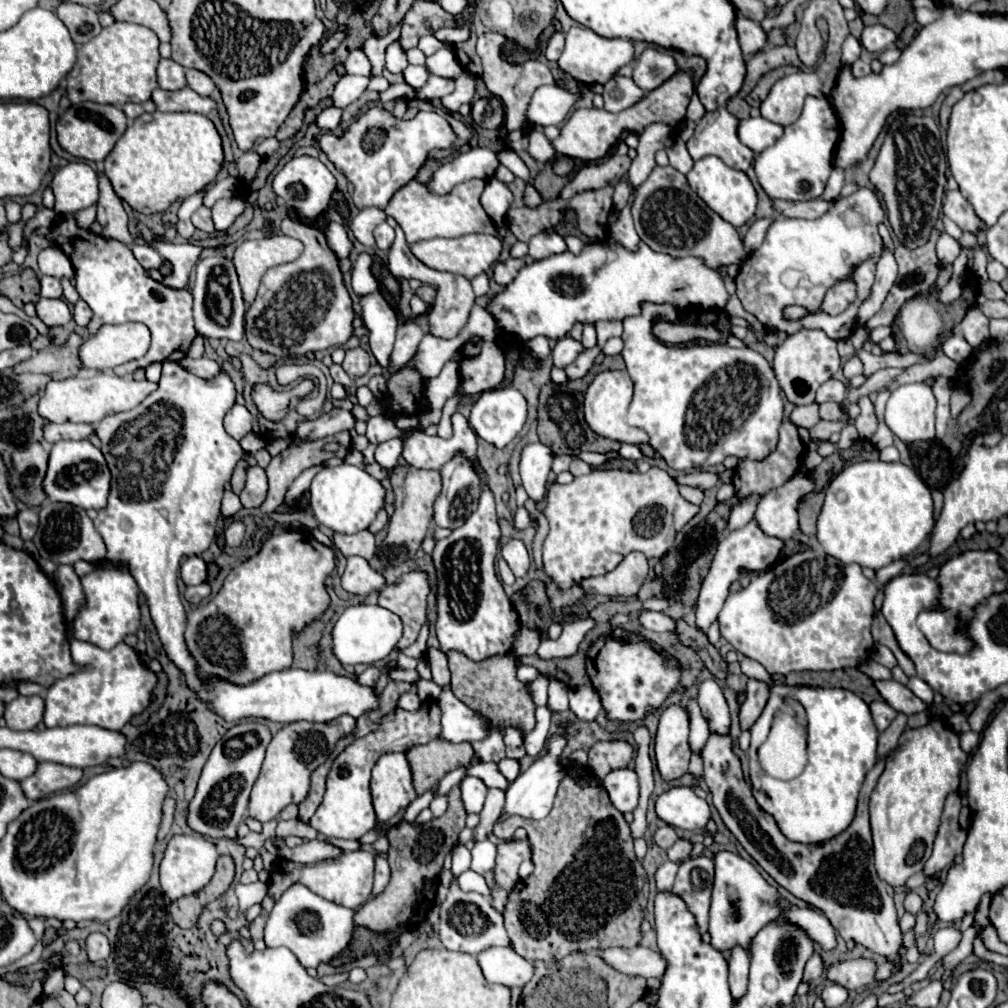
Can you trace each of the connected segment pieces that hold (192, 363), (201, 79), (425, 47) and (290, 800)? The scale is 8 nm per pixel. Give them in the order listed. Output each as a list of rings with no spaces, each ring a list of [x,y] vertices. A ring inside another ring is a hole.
[[[186,356],[178,364],[182,368],[186,368],[188,372],[192,372],[192,374],[196,374],[200,378],[206,378],[206,380],[214,378],[220,372],[220,364],[214,362],[214,360],[208,360],[208,358],[196,358],[196,360],[192,360],[192,358]]]
[[[186,70],[186,80],[188,80],[188,86],[200,96],[210,96],[216,90],[214,82],[200,70]]]
[[[428,34],[428,36],[422,36],[420,38],[420,44],[418,44],[418,48],[426,54],[426,56],[430,56],[430,54],[434,54],[436,50],[440,50],[442,46],[446,46],[446,44],[442,44],[440,40],[436,40],[432,34]]]
[[[340,716],[336,720],[322,722],[322,724],[292,722],[286,724],[282,730],[278,730],[266,748],[266,758],[260,776],[250,794],[250,802],[248,802],[250,818],[268,822],[276,818],[288,804],[300,804],[310,790],[312,770],[326,762],[338,738],[342,738],[344,734],[354,734],[354,724],[356,720],[352,716]]]

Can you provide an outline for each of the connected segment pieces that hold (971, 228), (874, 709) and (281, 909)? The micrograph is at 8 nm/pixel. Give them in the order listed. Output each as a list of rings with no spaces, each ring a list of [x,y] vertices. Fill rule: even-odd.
[[[946,190],[944,192],[942,212],[950,220],[954,220],[962,230],[968,230],[968,232],[978,234],[978,230],[982,226],[980,220],[978,220],[978,216],[974,214],[972,206],[968,204],[968,200],[958,190]]]
[[[882,700],[872,702],[872,704],[870,704],[870,712],[872,712],[874,724],[876,724],[876,728],[878,728],[880,732],[886,730],[886,728],[890,726],[890,722],[894,720],[894,716],[896,716],[896,710],[894,710],[892,706],[888,706],[886,702],[882,702]]]
[[[294,884],[274,904],[274,910],[270,912],[266,922],[264,940],[268,948],[272,946],[290,948],[304,968],[310,966],[316,968],[320,962],[332,960],[348,946],[352,930],[354,930],[354,910],[332,904],[330,900],[324,900],[314,892],[310,892],[306,886]]]

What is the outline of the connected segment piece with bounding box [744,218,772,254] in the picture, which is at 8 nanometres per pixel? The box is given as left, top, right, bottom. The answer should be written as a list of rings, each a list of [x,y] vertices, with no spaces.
[[[762,218],[762,220],[756,220],[756,222],[750,226],[748,234],[744,236],[744,250],[746,250],[746,254],[752,254],[756,248],[760,248],[760,244],[762,244],[762,240],[764,240],[766,230],[768,230],[770,224],[772,224],[772,220]]]

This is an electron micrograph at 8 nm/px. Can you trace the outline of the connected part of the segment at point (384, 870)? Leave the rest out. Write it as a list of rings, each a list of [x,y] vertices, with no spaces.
[[[380,854],[374,856],[374,864],[376,864],[376,870],[374,870],[374,894],[380,894],[384,890],[384,886],[388,884],[388,880],[390,880],[390,868],[388,868],[386,858],[380,856]]]

